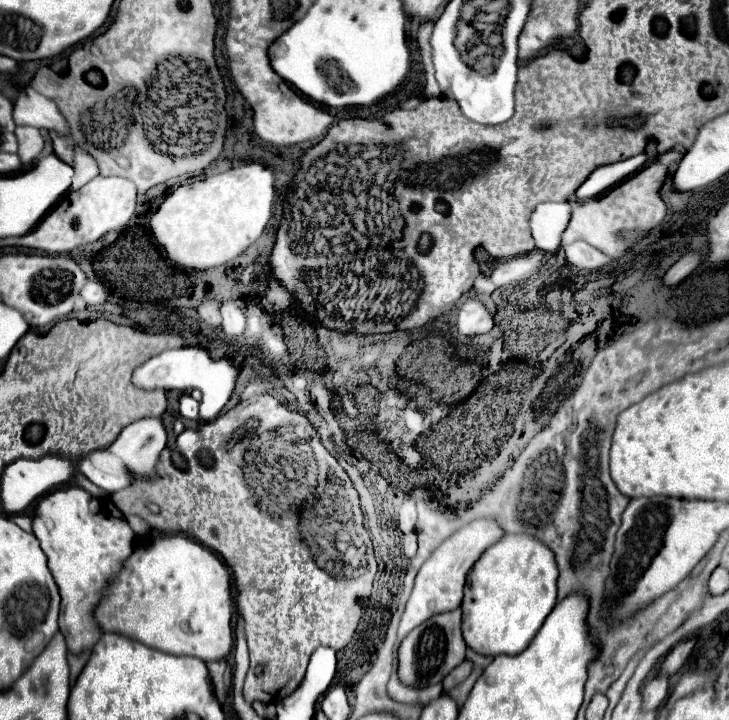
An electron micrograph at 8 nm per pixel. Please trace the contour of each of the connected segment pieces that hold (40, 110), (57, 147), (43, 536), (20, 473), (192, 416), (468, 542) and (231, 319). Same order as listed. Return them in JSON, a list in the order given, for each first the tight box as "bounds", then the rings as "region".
[{"bounds":[12,86,68,136],"region":[[[30,86],[20,90],[18,100],[14,102],[12,118],[14,118],[16,126],[46,128],[46,130],[56,130],[62,136],[68,136],[68,124],[62,118],[56,104],[52,104],[52,100],[44,98]]]},{"bounds":[50,132,72,164],"region":[[[52,132],[50,136],[52,136],[52,144],[54,144],[54,154],[60,160],[64,160],[66,164],[72,164],[72,146],[62,136],[56,136],[56,132]]]},{"bounds":[34,486,134,654],"region":[[[66,486],[52,490],[36,506],[34,534],[48,558],[48,568],[62,596],[60,632],[66,636],[72,654],[92,650],[102,636],[102,632],[96,632],[96,624],[92,624],[92,608],[96,608],[104,584],[120,572],[120,564],[134,548],[134,530],[128,526],[124,514],[108,500],[94,498],[82,488]]]},{"bounds":[2,456,72,512],"region":[[[44,456],[40,460],[16,460],[2,476],[2,506],[6,512],[22,512],[32,500],[60,484],[60,478],[70,478],[72,466],[68,460]]]},{"bounds":[180,394,200,420],"region":[[[190,394],[180,396],[180,416],[188,420],[200,420],[198,416],[198,402]]]},{"bounds":[398,518,504,640],"region":[[[480,518],[480,520],[474,520],[468,526],[460,528],[458,532],[454,532],[430,554],[430,558],[422,564],[422,568],[416,574],[416,584],[414,584],[412,596],[406,604],[406,610],[404,610],[400,626],[398,626],[398,640],[402,640],[412,628],[416,628],[424,620],[432,618],[434,614],[448,612],[448,610],[460,606],[466,574],[470,572],[474,562],[482,556],[482,552],[488,550],[492,544],[496,544],[502,534],[504,532],[500,530],[500,526],[494,520]]]},{"bounds":[220,300,246,338],"region":[[[232,300],[222,302],[220,312],[222,312],[222,318],[224,318],[224,322],[222,322],[224,334],[230,336],[230,338],[240,336],[244,332],[244,328],[246,328],[246,316],[244,316],[240,304],[232,302]]]}]

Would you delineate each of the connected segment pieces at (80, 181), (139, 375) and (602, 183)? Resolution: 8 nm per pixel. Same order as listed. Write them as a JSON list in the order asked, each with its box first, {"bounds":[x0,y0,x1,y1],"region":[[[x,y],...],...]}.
[{"bounds":[72,148,98,190],"region":[[[76,148],[76,156],[74,156],[74,184],[72,184],[72,190],[78,190],[80,186],[84,186],[86,182],[90,182],[94,176],[98,176],[98,166],[94,162],[94,158]]]},{"bounds":[132,346,238,421],"region":[[[182,346],[182,348],[172,348],[164,350],[158,356],[152,356],[150,360],[142,362],[134,374],[132,374],[132,384],[142,390],[178,390],[178,392],[192,392],[198,388],[202,392],[200,402],[200,416],[202,419],[210,421],[218,416],[218,412],[226,406],[230,400],[230,394],[234,390],[238,376],[238,368],[228,362],[228,360],[212,360],[206,350],[202,348],[192,348],[192,346]]]},{"bounds":[576,154,646,200],"region":[[[638,154],[638,156],[628,158],[628,160],[620,160],[620,162],[612,162],[612,164],[602,164],[576,190],[576,198],[578,200],[588,200],[588,198],[594,198],[594,196],[606,192],[614,184],[618,184],[624,178],[628,178],[630,174],[638,172],[644,166],[644,162],[646,162],[646,154]]]}]

